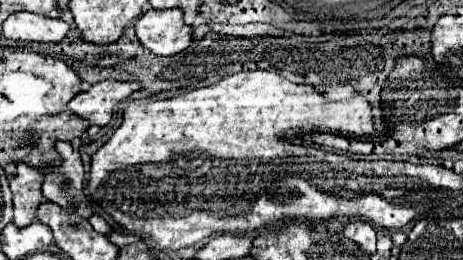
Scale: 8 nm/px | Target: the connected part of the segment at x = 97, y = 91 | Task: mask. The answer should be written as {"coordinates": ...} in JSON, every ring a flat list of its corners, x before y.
{"coordinates":[[104,80,94,84,90,90,80,92,68,108,78,114,80,118,88,120,90,124,106,126,112,118,112,110,120,100,126,100,132,92,142,90,140,82,118,82,118,80]]}

